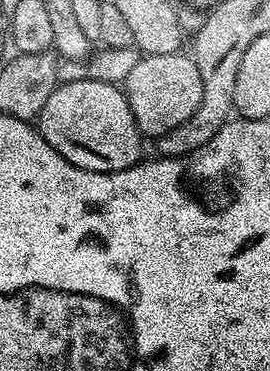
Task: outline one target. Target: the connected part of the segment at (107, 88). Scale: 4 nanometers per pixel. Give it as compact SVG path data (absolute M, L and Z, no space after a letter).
M83 78L57 85L39 112L37 129L69 164L89 172L121 172L144 157L144 135L133 120L127 97L114 82Z

